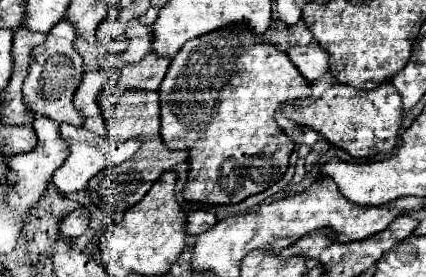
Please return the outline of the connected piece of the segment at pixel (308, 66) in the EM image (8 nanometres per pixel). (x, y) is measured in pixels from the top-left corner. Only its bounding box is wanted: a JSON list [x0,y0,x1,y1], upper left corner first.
[287,45,329,83]

